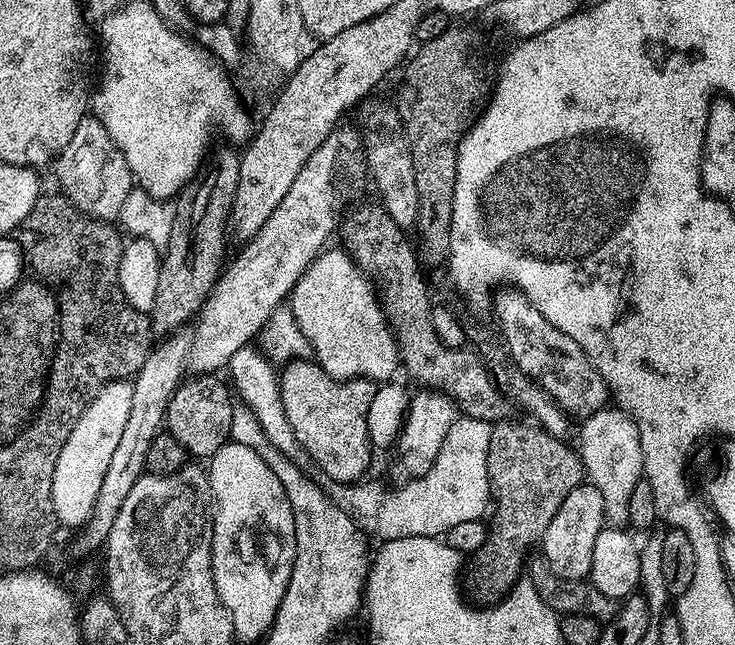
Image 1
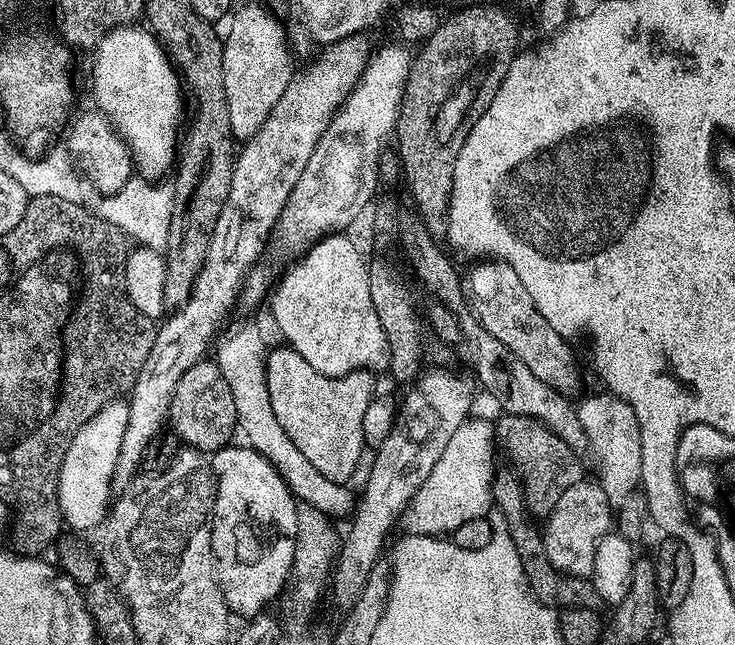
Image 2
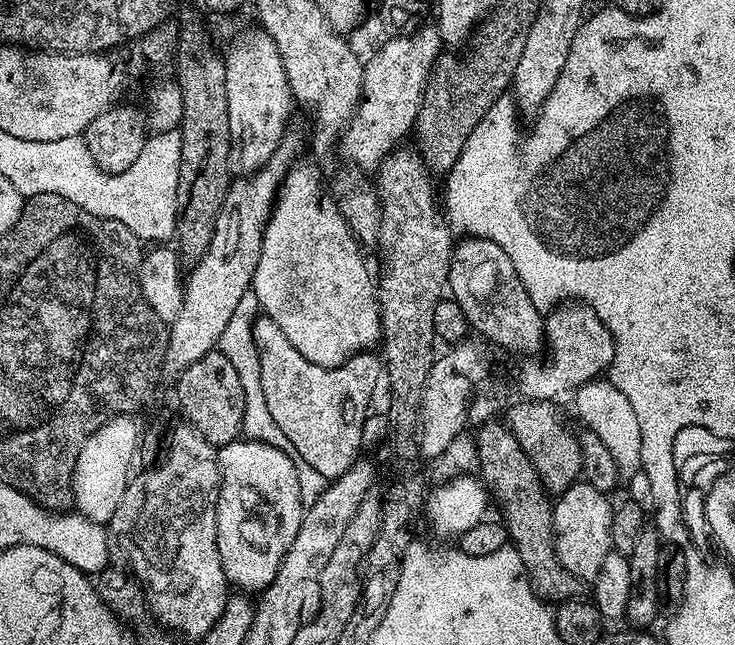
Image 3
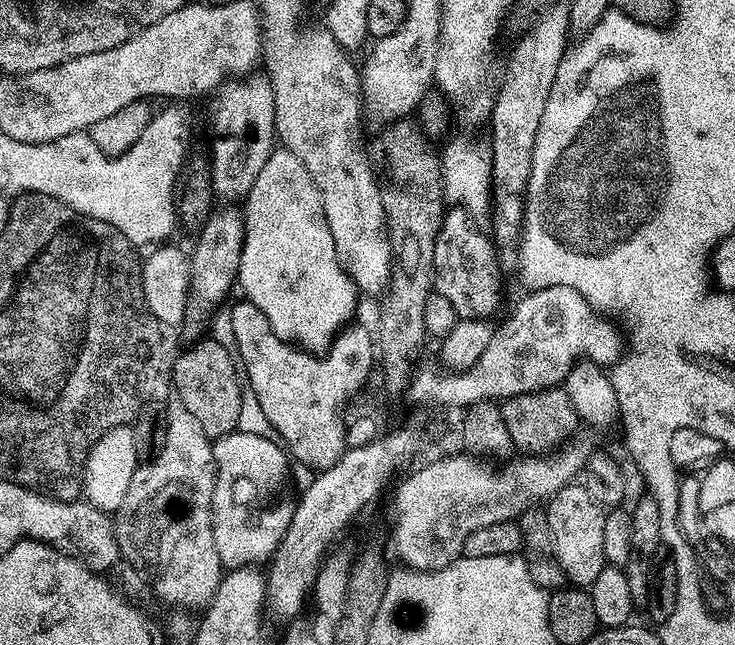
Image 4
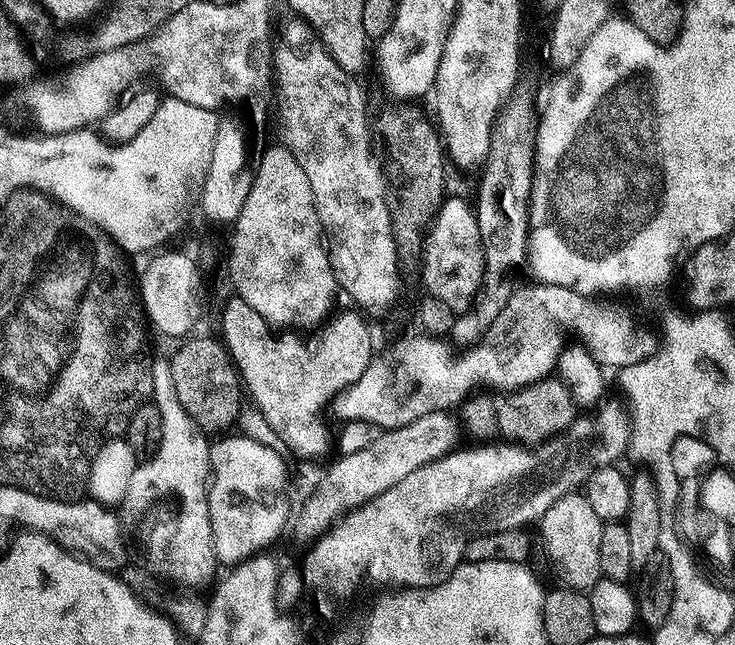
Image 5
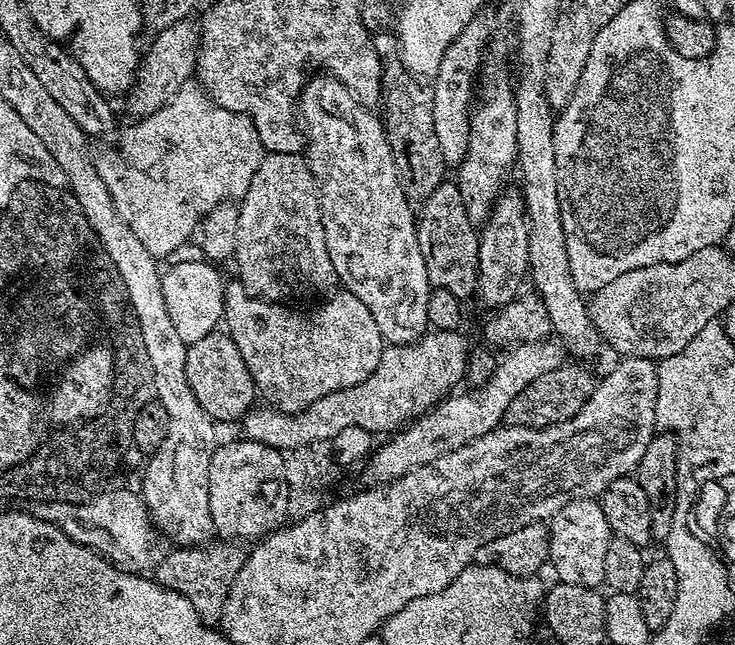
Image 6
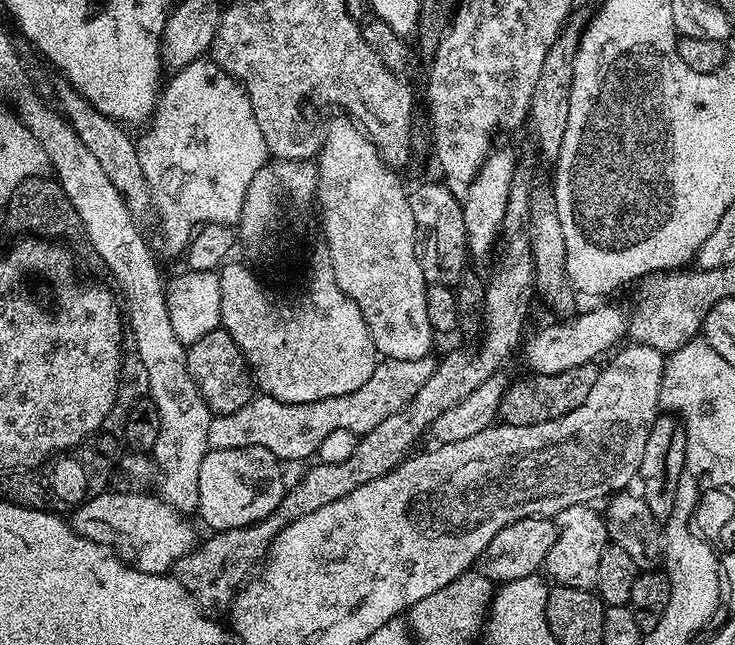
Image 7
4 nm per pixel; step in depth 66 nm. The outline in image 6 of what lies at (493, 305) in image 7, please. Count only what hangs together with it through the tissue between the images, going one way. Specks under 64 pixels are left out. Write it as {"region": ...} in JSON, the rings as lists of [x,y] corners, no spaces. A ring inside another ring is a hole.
{"region":[[[214,542],[201,546],[180,546],[165,553],[152,571],[156,584],[182,594],[193,606],[199,620],[208,627],[217,627],[225,605],[226,594],[244,565],[245,551],[232,542]]]}

